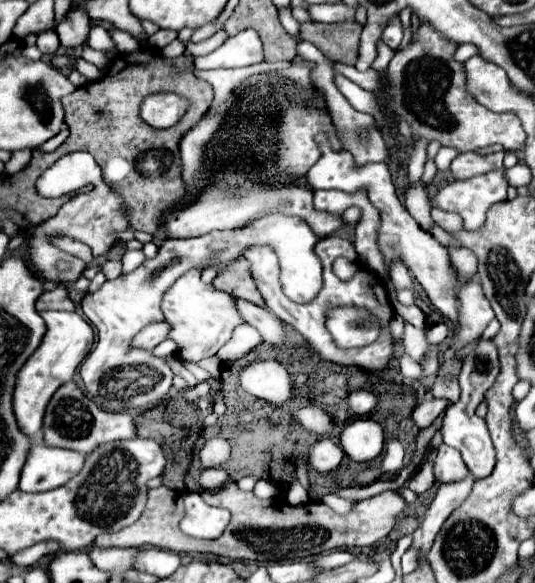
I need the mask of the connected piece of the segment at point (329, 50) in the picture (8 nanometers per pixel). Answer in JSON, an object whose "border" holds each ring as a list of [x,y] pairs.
{"border":[[[317,23],[313,27],[313,45],[317,45],[331,61],[355,65],[361,29],[359,23]]]}

